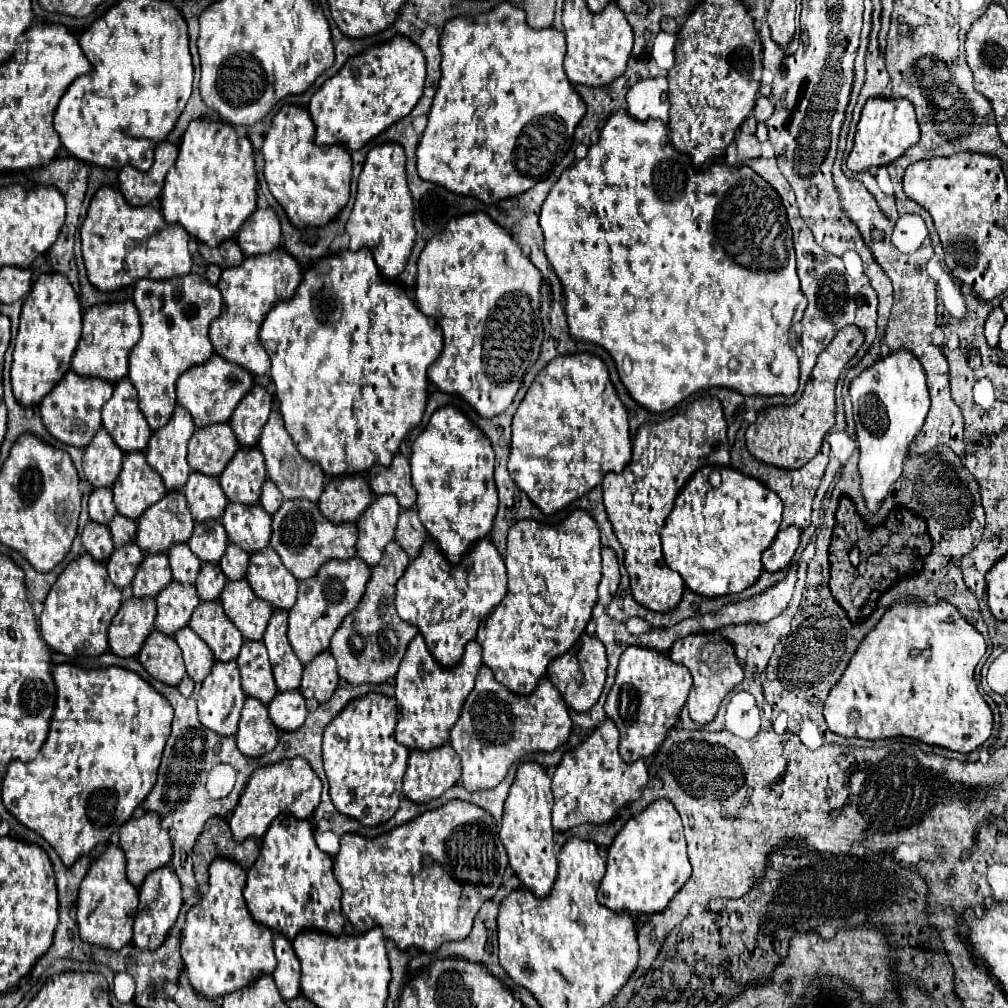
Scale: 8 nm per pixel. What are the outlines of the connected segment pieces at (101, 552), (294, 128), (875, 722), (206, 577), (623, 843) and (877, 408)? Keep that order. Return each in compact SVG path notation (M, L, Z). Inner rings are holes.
M92 520L82 530L82 544L84 544L86 552L92 554L92 558L98 562L108 562L108 558L114 550L108 526L92 522Z
M286 104L272 118L272 126L266 132L264 146L262 146L262 154L264 154L264 176L266 176L266 182L268 182L268 188L270 188L272 196L284 206L290 222L296 228L324 226L324 224L328 224L346 206L348 196L350 196L352 160L350 160L348 150L344 150L340 146L328 146L328 148L318 150L312 144L314 136L316 136L316 126L314 126L308 110L306 108L300 108L300 106L294 106L294 104Z
M918 598L896 600L880 622L866 634L852 654L842 678L830 688L824 702L824 718L832 732L866 740L908 736L932 746L944 746L968 754L984 744L992 732L992 712L974 682L974 668L986 652L982 634L946 600L926 604Z
M204 562L194 586L202 600L218 600L224 584L226 584L226 576L222 574L220 566L212 562Z
M662 798L632 816L608 848L606 874L598 888L598 902L614 912L656 914L662 912L674 894L686 884L692 866L686 856L684 828L678 810Z
M902 348L876 360L858 378L850 382L850 398L854 406L856 438L860 444L860 476L862 494L870 512L878 510L878 502L902 474L908 446L920 432L930 408L930 390L926 372L914 352Z

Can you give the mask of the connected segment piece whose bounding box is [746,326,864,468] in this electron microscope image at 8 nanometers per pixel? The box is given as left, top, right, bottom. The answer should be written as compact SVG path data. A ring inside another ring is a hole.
M856 326L840 330L830 346L818 356L802 398L794 406L768 406L758 412L756 422L746 430L746 446L754 458L778 468L802 468L812 460L820 450L826 432L836 422L836 380L862 342L864 334Z

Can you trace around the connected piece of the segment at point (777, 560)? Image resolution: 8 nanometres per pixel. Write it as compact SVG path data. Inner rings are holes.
M788 526L786 530L780 530L770 544L770 548L762 554L762 566L766 572L778 572L782 568L788 568L792 562L792 556L800 542L800 530L796 526Z

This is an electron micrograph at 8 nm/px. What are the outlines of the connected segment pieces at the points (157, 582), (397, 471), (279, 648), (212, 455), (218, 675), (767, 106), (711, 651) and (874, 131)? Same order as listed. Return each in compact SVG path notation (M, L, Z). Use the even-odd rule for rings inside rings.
M146 554L142 564L136 570L132 592L136 598L156 596L170 580L172 580L172 572L168 566L168 556L166 554Z
M394 454L388 468L380 464L372 466L368 476L374 494L394 494L402 508L416 506L416 490L410 480L410 464L402 454Z
M276 608L268 622L262 642L268 648L272 672L280 692L298 688L302 680L302 670L304 670L302 662L296 658L294 650L288 644L286 630L288 630L288 612L282 608Z
M228 422L196 428L188 442L188 464L196 472L220 476L238 446Z
M230 660L230 662L214 662L210 674L204 678L202 688L198 692L198 718L206 728L214 730L216 734L232 736L238 730L244 700L246 700L246 694L244 694L242 686L240 686L236 662L234 660Z
M758 96L756 106L754 106L754 116L756 116L756 120L758 120L758 122L768 120L768 118L772 116L772 110L774 110L774 106L772 106L770 98L766 98L766 96Z
M690 634L690 636L678 638L674 642L674 646L670 648L668 656L674 662L684 664L690 670L692 678L694 678L694 686L692 686L692 690L688 694L686 706L690 710L690 718L698 726L708 724L716 716L722 698L734 686L738 686L744 680L744 670L738 664L738 658L734 654L734 646L728 640L724 640L720 634Z
M868 98L862 108L862 118L856 128L854 148L848 156L848 170L862 172L870 168L888 166L890 162L898 160L908 148L918 144L920 128L916 122L914 106L908 100L894 100L894 98Z

